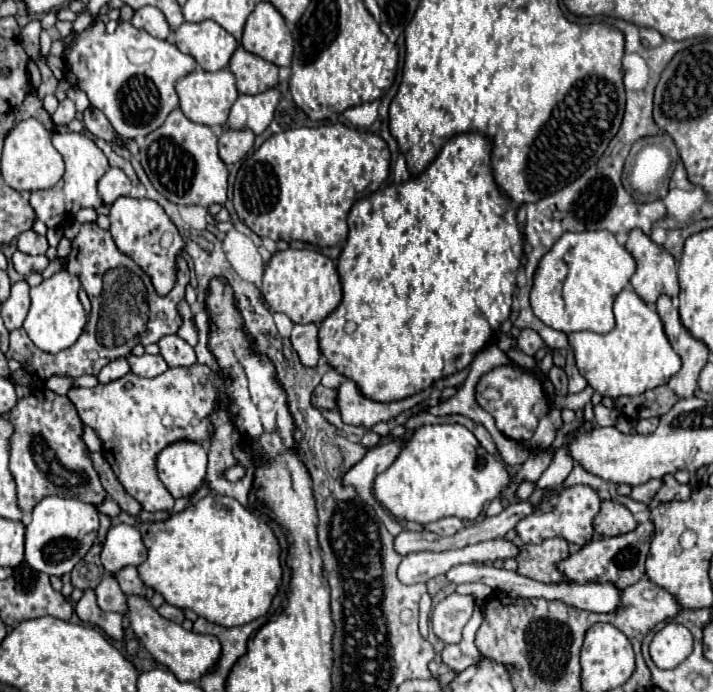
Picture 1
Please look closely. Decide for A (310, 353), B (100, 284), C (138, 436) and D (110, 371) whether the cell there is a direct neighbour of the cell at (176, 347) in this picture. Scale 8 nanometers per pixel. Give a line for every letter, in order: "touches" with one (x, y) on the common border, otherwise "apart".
A: apart
B: touches (165, 334)
C: touches (182, 366)
D: apart

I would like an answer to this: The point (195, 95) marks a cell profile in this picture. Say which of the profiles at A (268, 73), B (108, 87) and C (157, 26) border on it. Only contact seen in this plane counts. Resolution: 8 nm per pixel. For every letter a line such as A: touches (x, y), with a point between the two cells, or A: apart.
A: touches (235, 80)
B: touches (177, 81)
C: apart

